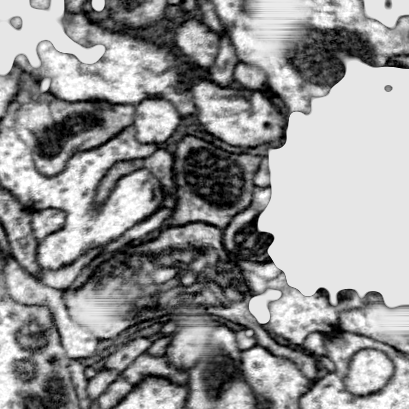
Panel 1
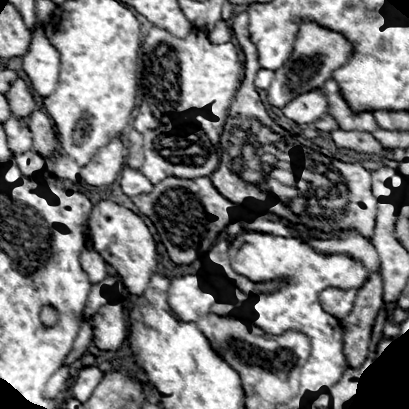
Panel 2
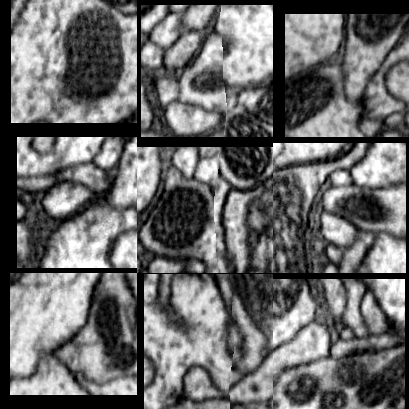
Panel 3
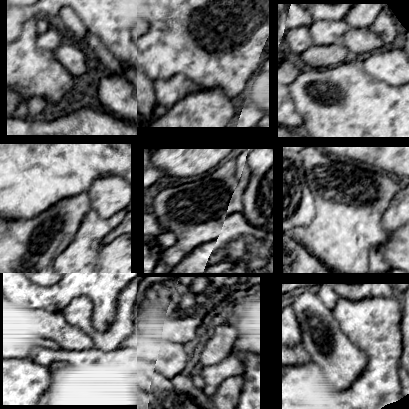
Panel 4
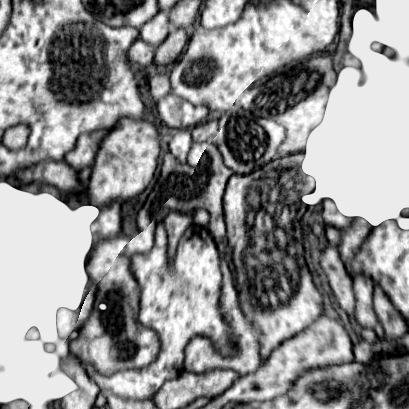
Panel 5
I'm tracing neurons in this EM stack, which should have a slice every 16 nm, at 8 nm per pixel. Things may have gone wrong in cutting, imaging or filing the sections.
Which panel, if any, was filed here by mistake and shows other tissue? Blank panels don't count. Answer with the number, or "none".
none

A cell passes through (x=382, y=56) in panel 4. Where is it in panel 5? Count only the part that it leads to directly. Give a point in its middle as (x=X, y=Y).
(x=225, y=6)

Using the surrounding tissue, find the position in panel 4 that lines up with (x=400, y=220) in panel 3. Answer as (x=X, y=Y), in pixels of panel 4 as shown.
(x=338, y=374)

